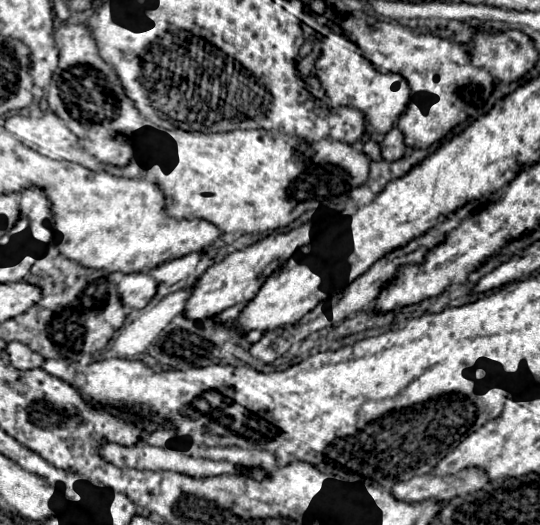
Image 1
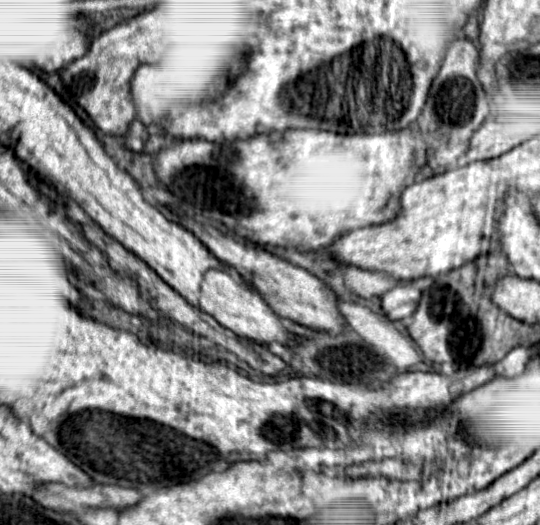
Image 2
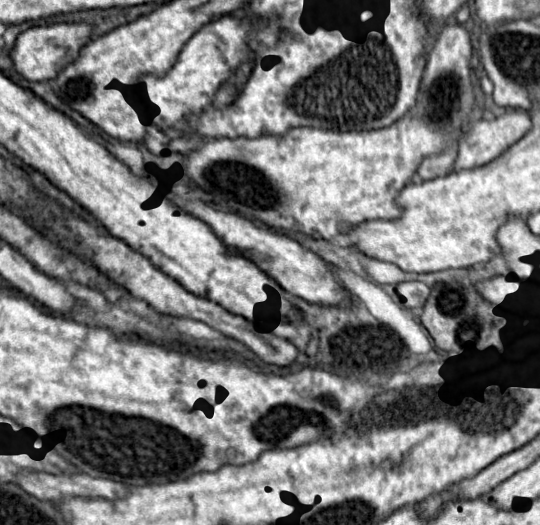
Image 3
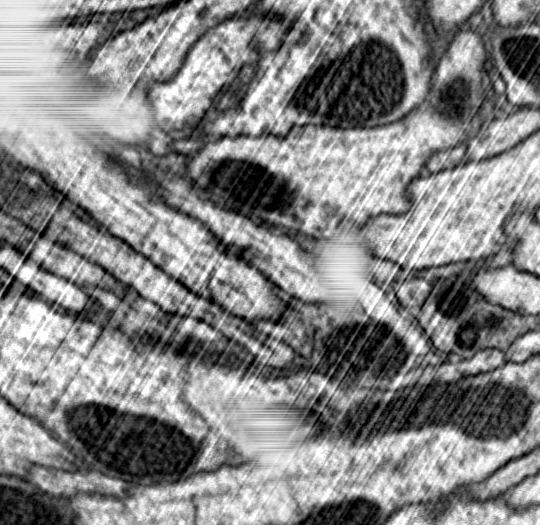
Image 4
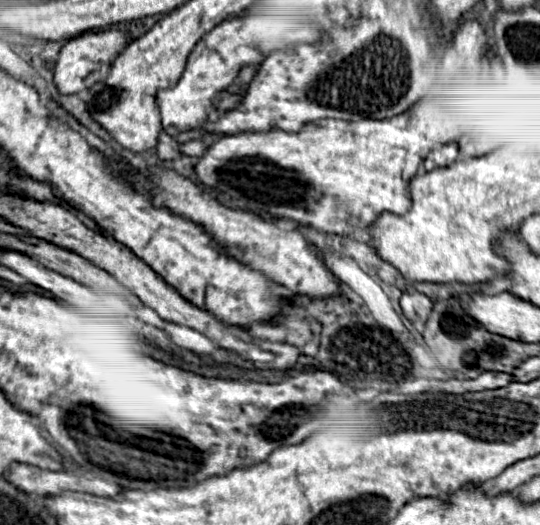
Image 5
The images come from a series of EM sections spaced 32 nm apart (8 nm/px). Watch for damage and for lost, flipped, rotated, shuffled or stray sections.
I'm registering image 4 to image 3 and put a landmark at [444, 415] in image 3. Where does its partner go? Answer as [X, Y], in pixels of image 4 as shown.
[448, 417]

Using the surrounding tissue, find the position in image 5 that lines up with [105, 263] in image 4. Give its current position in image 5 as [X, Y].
[109, 266]

